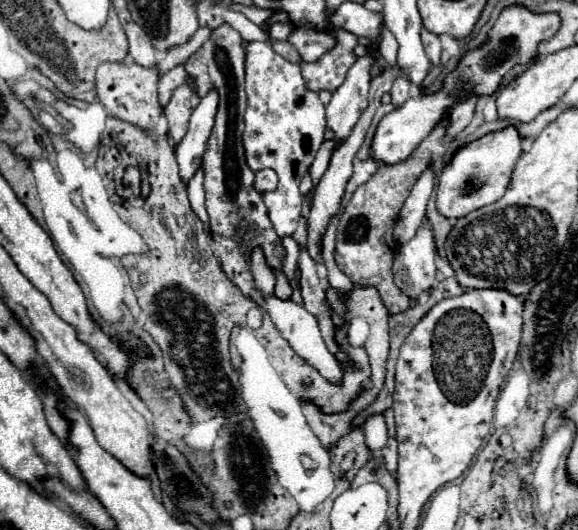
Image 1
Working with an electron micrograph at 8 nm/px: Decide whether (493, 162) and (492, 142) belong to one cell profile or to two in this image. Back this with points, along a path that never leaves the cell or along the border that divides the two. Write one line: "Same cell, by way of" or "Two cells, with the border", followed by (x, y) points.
Same cell, by way of (495, 152)

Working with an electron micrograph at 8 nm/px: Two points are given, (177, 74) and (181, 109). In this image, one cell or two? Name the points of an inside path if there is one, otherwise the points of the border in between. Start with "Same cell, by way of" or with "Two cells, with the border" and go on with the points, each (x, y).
Two cells, with the border (163, 106), (168, 104), (172, 91), (175, 91), (176, 87), (187, 82)

